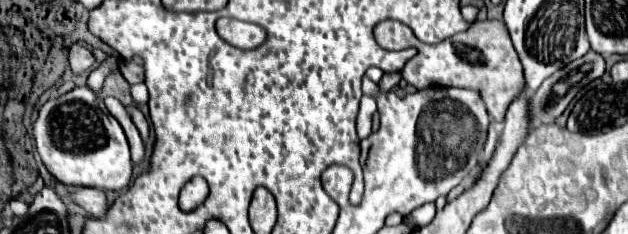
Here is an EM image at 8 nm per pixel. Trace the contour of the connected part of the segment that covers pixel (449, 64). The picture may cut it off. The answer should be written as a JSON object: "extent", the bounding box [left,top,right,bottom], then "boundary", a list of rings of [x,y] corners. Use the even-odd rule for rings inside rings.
{"extent":[402,20,524,122],"boundary":[[[476,20],[468,28],[468,32],[460,32],[450,36],[440,44],[418,44],[418,54],[408,60],[402,68],[402,78],[416,86],[418,90],[428,86],[456,86],[456,88],[472,88],[480,92],[488,114],[498,122],[504,120],[504,112],[516,92],[524,86],[522,64],[516,56],[516,50],[510,42],[508,30],[500,20]]]}

